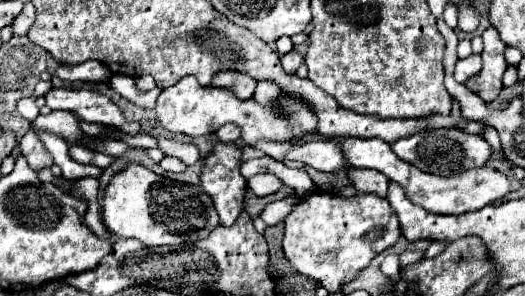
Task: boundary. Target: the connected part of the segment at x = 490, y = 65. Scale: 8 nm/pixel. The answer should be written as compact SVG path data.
M489 27L483 33L483 71L475 81L467 81L465 85L473 89L485 103L491 103L497 99L497 95L503 89L503 73L507 69L507 63L503 59L505 45L497 33L495 27Z

